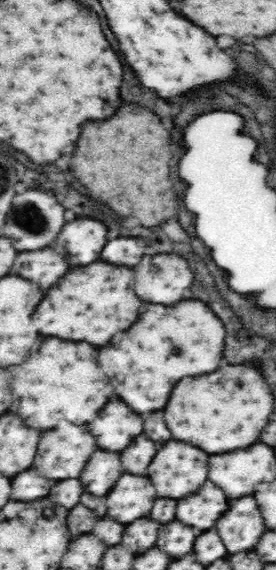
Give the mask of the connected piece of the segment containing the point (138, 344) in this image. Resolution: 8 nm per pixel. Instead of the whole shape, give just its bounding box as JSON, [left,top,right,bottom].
[100,301,224,413]

